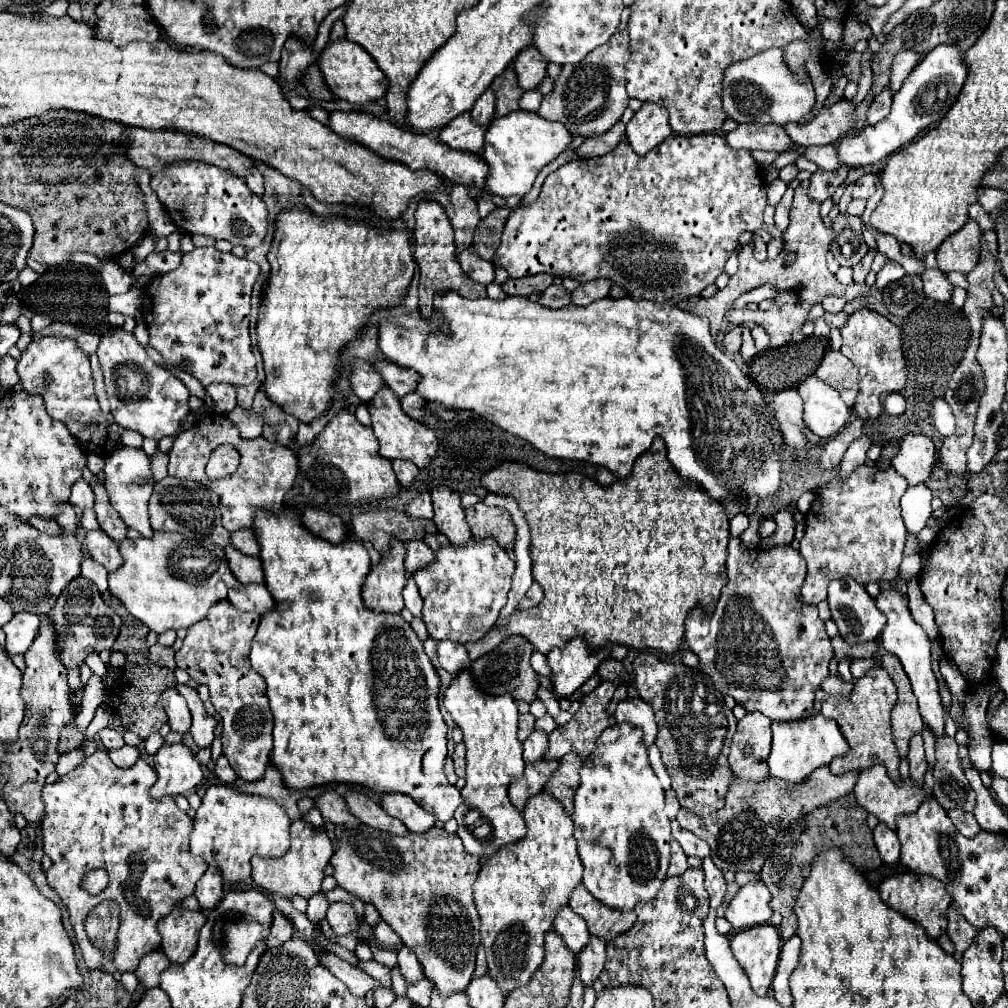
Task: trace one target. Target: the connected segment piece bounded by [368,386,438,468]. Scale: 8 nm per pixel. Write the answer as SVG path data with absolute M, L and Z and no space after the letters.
M388 386L380 388L378 396L374 396L372 402L368 402L368 412L372 418L372 430L380 442L380 454L384 458L412 460L418 468L424 468L432 460L432 456L436 454L436 448L438 448L434 430L430 430L426 424L420 424L418 420L412 420L410 416L406 416L406 412L400 406L400 400L394 396L394 392Z

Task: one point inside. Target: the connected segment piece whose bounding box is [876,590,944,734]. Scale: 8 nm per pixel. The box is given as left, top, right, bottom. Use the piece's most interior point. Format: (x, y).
(903, 637)

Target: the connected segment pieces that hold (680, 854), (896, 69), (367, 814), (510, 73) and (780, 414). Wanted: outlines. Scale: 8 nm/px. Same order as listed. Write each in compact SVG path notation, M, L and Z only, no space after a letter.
M672 840L672 858L668 866L668 876L680 876L686 868L688 868L688 862L686 862L684 850L680 848L680 844L676 844L676 840Z
M898 52L892 66L890 66L890 88L892 92L898 92L904 78L912 72L912 68L918 64L918 54L916 52Z
M346 792L346 804L350 808L350 812L362 822L362 824L368 824L376 830L384 830L384 832L392 832L392 834L406 834L408 828L398 820L398 818L392 818L390 814L386 814L382 810L380 804L376 804L374 800L370 800L368 796L360 794L360 792Z
M508 66L492 84L490 88L496 94L496 116L504 116L512 110L518 110L518 100L524 94L524 90L518 84L514 66Z
M788 388L788 392L774 392L772 398L772 410L774 410L774 416L776 420L780 422L780 430L786 438L786 442L800 450L798 458L806 458L802 448L806 444L806 436L802 434L802 428L804 428L804 420L802 420L802 398L798 394L796 388Z

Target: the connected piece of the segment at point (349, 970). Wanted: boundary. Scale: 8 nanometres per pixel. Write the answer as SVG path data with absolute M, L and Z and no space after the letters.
M314 948L314 952L316 952L316 958L318 958L318 964L322 964L336 978L340 978L350 988L350 992L354 996L364 996L366 992L372 992L376 988L384 988L384 984L378 978L374 978L374 976L366 974L364 970L360 970L360 968L356 968L356 966L340 960L338 956L328 954L324 950L318 950L318 948Z

